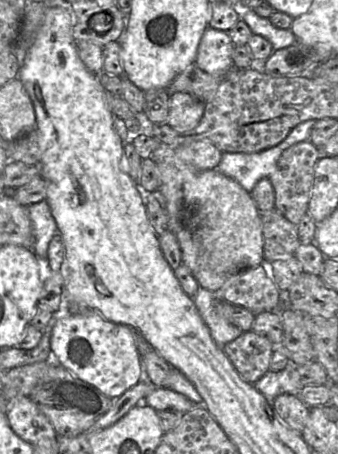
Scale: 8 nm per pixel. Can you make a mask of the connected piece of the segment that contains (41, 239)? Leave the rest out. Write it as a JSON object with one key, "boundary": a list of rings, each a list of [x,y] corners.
{"boundary":[[[46,200],[27,206],[27,211],[34,236],[33,251],[41,261],[42,268],[45,269],[48,246],[52,237],[58,231],[58,227]]]}

